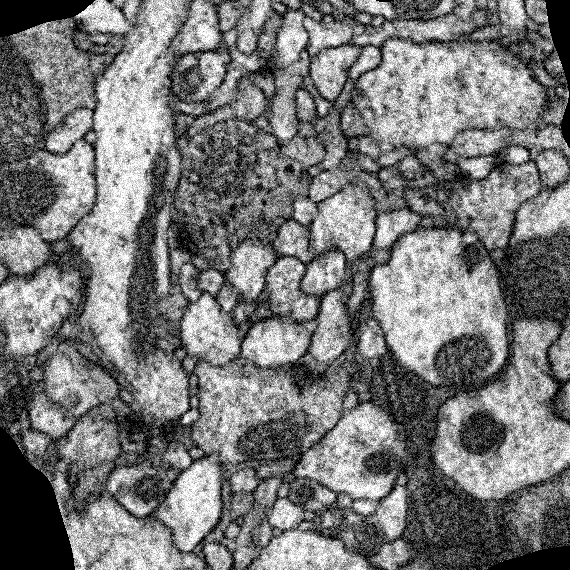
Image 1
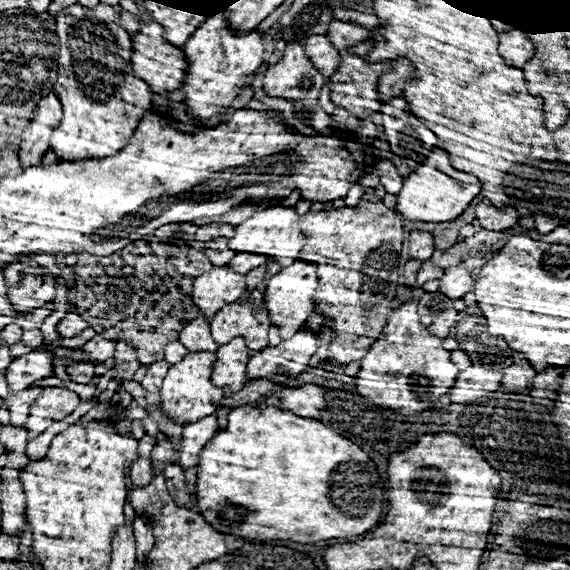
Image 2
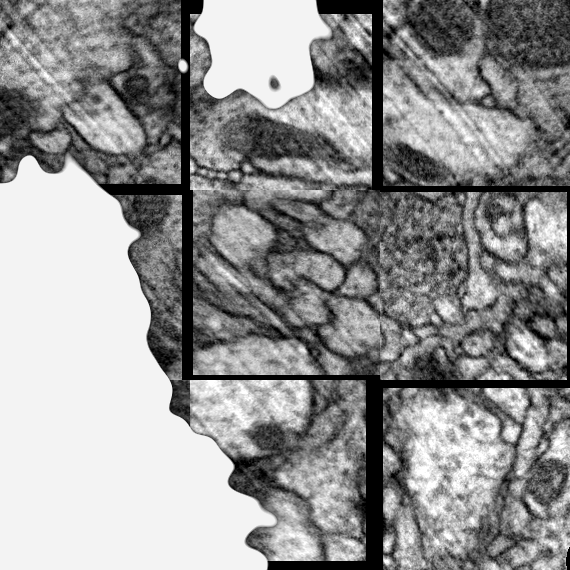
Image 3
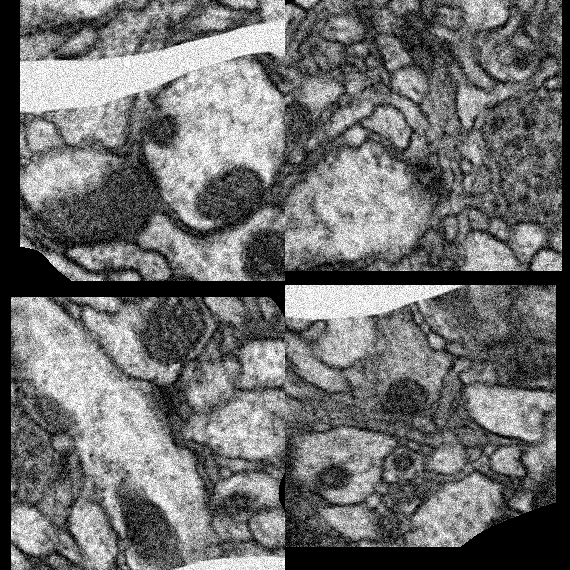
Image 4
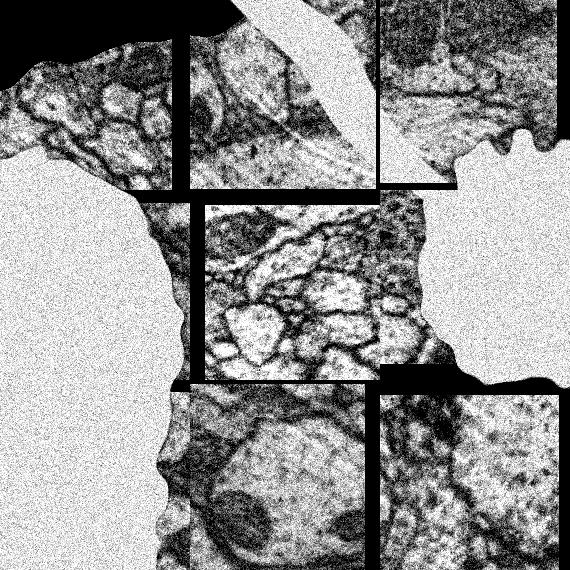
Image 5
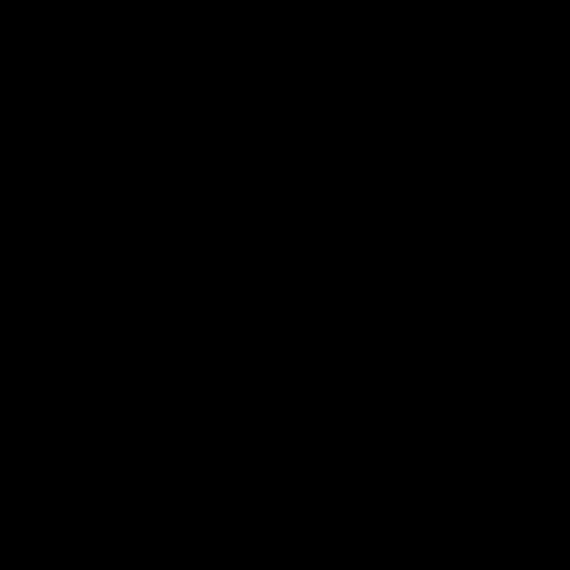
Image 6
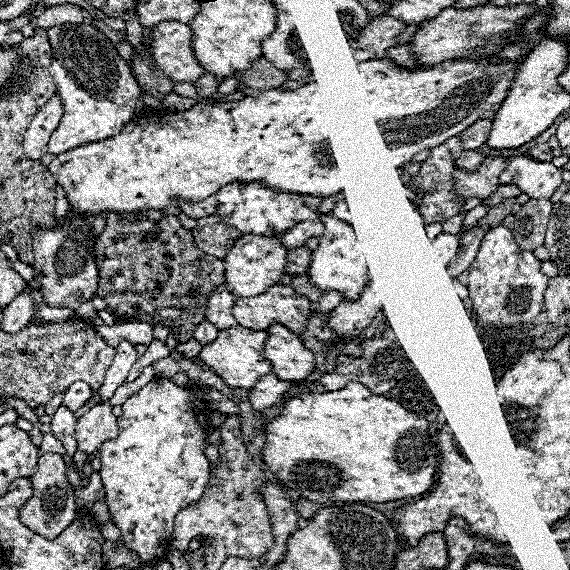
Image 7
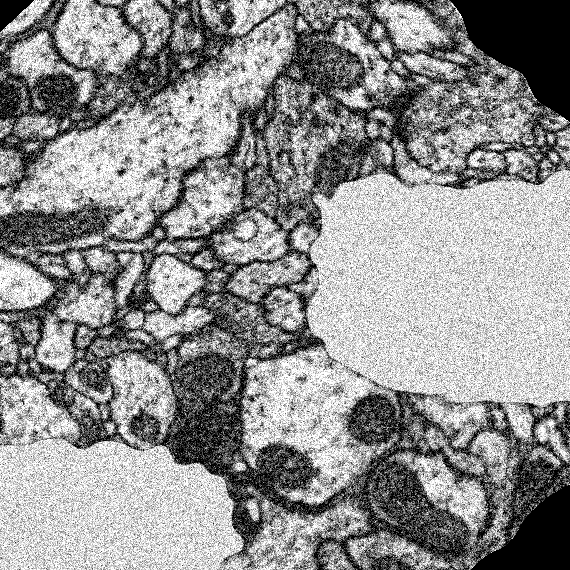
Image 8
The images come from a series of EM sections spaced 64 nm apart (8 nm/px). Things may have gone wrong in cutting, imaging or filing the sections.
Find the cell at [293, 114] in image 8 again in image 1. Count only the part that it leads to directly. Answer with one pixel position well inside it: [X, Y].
[236, 183]

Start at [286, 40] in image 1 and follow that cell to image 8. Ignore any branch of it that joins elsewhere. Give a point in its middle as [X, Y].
[483, 159]

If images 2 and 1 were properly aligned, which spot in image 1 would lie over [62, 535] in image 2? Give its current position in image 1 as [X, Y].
[460, 78]

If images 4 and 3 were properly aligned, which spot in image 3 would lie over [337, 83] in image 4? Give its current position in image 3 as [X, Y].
[564, 426]

